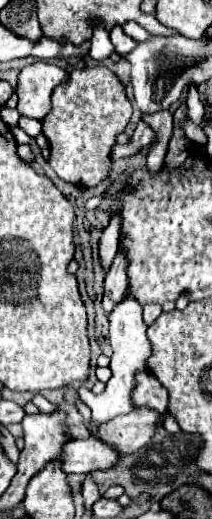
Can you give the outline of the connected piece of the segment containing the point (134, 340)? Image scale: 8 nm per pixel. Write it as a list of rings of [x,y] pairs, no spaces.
[[[128,289],[124,299],[120,303],[116,303],[116,307],[112,309],[112,313],[108,315],[110,321],[110,345],[114,349],[112,355],[112,377],[106,383],[106,389],[100,395],[93,395],[91,390],[80,386],[77,392],[80,393],[80,399],[90,407],[92,411],[92,419],[90,425],[102,425],[108,423],[112,419],[116,419],[118,415],[126,415],[132,413],[136,407],[132,403],[132,393],[136,387],[136,373],[148,369],[148,359],[152,355],[152,347],[150,347],[150,339],[146,335],[148,325],[142,319],[142,305],[140,301],[132,295],[132,291]]]

